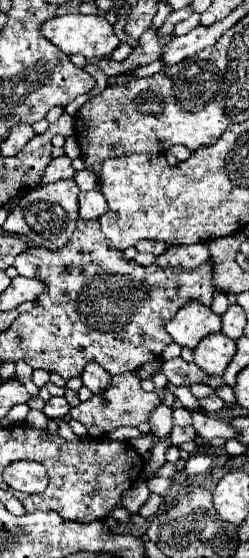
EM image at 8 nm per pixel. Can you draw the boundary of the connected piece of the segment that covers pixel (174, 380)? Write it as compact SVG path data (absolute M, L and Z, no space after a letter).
M173 358L173 360L169 360L169 362L163 362L161 364L161 372L167 376L167 380L171 382L171 384L175 384L175 386L191 386L191 384L195 384L195 382L205 382L205 384L209 384L209 386L213 386L213 388L221 388L221 386L225 386L225 382L223 382L223 378L221 376L217 376L217 378L211 378L211 376L205 376L199 368L197 368L197 364L189 364L189 362L185 362L183 358Z

